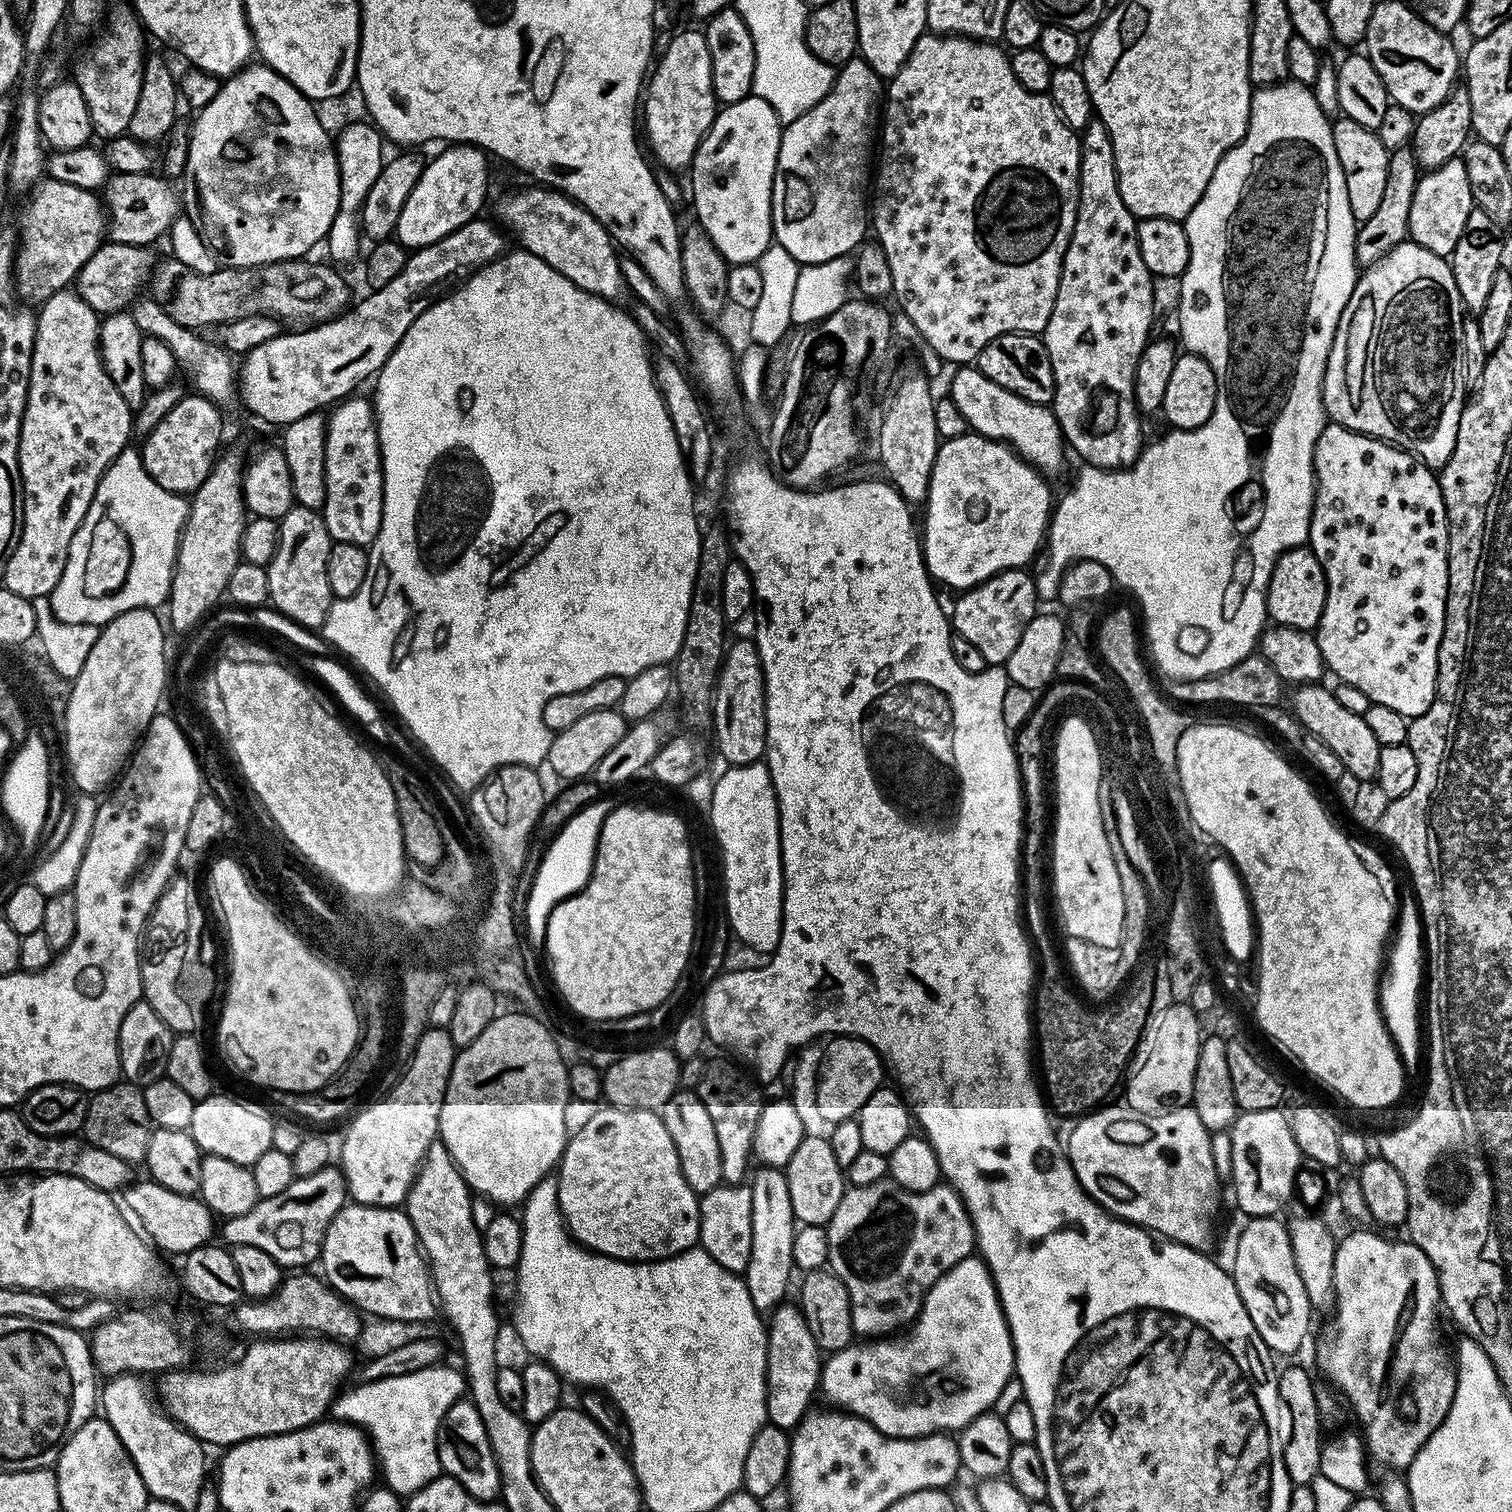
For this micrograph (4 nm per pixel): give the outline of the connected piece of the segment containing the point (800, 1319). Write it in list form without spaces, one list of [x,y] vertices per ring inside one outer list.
[[[788,1303],[777,1304],[771,1310],[770,1319],[766,1324],[768,1330],[766,1410],[768,1411],[767,1423],[785,1430],[794,1430],[813,1407],[812,1395],[817,1395],[820,1386],[822,1350],[817,1346],[803,1312],[795,1303]]]

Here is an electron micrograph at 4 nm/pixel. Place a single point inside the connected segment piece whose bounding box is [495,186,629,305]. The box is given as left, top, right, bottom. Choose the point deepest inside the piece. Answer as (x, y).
(550, 225)

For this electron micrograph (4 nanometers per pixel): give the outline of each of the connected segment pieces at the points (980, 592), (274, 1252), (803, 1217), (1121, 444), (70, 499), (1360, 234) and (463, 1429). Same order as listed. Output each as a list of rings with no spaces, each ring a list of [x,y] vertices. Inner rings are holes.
[[[1011,568],[1005,572],[1000,572],[996,576],[990,577],[986,582],[979,584],[977,588],[969,588],[967,590],[961,591],[960,596],[956,600],[956,605],[950,608],[950,624],[954,629],[955,635],[966,638],[966,642],[970,642],[974,647],[978,649],[982,654],[982,658],[986,658],[986,662],[989,666],[1004,666],[1007,665],[1010,654],[1014,654],[1014,646],[1018,646],[1018,638],[1022,638],[1022,630],[1026,630],[1026,626],[1034,619],[1038,614],[1038,597],[1036,595],[1036,581],[1031,575],[1027,576],[1027,571],[1021,570],[1019,568]]]
[[[331,1164],[315,1174],[297,1177],[279,1194],[261,1197],[246,1214],[229,1217],[221,1225],[221,1239],[230,1246],[255,1246],[274,1258],[282,1268],[306,1268],[319,1259],[326,1230],[347,1200],[344,1173]]]
[[[805,1135],[798,1150],[794,1150],[794,1158],[790,1158],[787,1168],[783,1169],[783,1174],[790,1190],[795,1219],[800,1224],[828,1225],[846,1191],[846,1172],[838,1166],[838,1158],[834,1158],[828,1136]]]
[[[1093,118],[1079,133],[1079,138],[1080,201],[1076,207],[1074,230],[1062,262],[1054,310],[1042,339],[1054,370],[1054,411],[1067,447],[1071,451],[1073,448],[1084,459],[1085,465],[1119,470],[1129,468],[1140,457],[1146,444],[1144,432],[1140,429],[1142,413],[1136,407],[1134,398],[1134,378],[1138,358],[1142,358],[1142,350],[1150,339],[1148,331],[1156,316],[1156,292],[1152,289],[1152,271],[1146,262],[1142,262],[1142,250],[1138,250],[1137,217],[1133,216],[1126,202],[1122,202],[1122,194],[1118,190],[1110,134],[1103,122]]]
[[[65,290],[54,294],[43,304],[39,305],[36,312],[36,337],[34,338],[34,348],[32,350],[32,361],[30,362],[30,382],[28,383],[28,397],[24,407],[24,416],[20,420],[20,441],[18,442],[18,462],[20,463],[20,485],[24,487],[24,511],[22,513],[22,523],[20,526],[20,540],[16,543],[16,549],[10,554],[6,562],[6,570],[2,573],[3,587],[9,588],[14,594],[33,602],[51,597],[54,586],[62,578],[62,570],[66,566],[66,558],[70,550],[70,542],[82,522],[86,518],[86,510],[96,493],[98,482],[108,466],[118,458],[118,454],[123,448],[129,447],[134,436],[134,412],[129,408],[127,402],[118,394],[114,382],[110,382],[110,376],[106,374],[104,363],[100,360],[100,321],[101,317],[93,310],[81,296],[77,296],[75,291]]]
[[[1411,147],[1393,148],[1388,153],[1386,166],[1386,187],[1378,211],[1366,218],[1356,230],[1356,262],[1367,266],[1377,264],[1391,248],[1403,244],[1409,239],[1408,223],[1410,222],[1410,202],[1414,202],[1416,183],[1420,181],[1422,169],[1416,161]]]
[[[461,1398],[446,1410],[444,1420],[440,1423],[440,1433],[436,1435],[436,1453],[440,1467],[447,1475],[453,1476],[470,1495],[479,1500],[495,1501],[500,1495],[500,1471],[490,1450],[490,1438],[486,1438],[486,1426],[482,1426],[482,1414],[473,1406],[471,1399]]]

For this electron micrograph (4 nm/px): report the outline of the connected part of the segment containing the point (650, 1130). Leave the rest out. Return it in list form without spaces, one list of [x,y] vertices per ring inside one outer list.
[[[597,1107],[595,1109],[597,1112],[577,1132],[575,1129],[569,1135],[568,1145],[560,1155],[558,1171],[554,1176],[558,1186],[560,1212],[564,1215],[564,1224],[571,1232],[573,1240],[577,1240],[585,1248],[589,1248],[591,1252],[600,1252],[603,1256],[612,1256],[616,1260],[635,1260],[637,1262],[665,1260],[671,1256],[677,1256],[679,1252],[685,1252],[688,1248],[697,1247],[700,1239],[700,1202],[698,1193],[690,1190],[690,1186],[686,1186],[686,1178],[682,1178],[682,1166],[678,1166],[678,1150],[674,1150],[674,1142],[670,1138],[670,1133],[666,1130],[666,1126],[662,1126],[659,1111],[651,1108],[603,1107]]]

